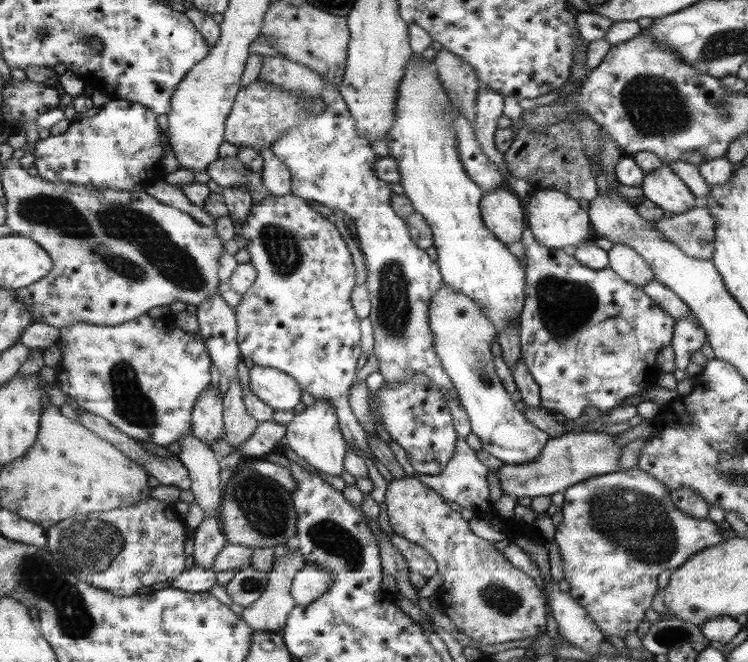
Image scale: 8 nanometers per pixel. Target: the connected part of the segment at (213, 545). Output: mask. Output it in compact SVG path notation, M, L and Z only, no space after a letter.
M206 516L194 534L193 556L195 566L212 569L216 555L224 548L227 538L222 532L222 524L217 516Z

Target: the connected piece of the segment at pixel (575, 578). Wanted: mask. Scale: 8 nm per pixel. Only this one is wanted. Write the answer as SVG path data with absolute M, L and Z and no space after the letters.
M633 468L627 471L618 470L610 474L595 476L569 486L564 491L564 494L566 500L561 506L563 519L561 525L558 526L555 532L555 540L560 548L560 554L562 555L564 564L564 581L568 583L570 594L587 609L589 615L592 616L595 623L601 628L606 638L612 636L612 634L624 638L627 632L636 631L638 624L644 620L646 610L652 607L651 602L654 599L654 592L658 590L658 574L660 574L660 572L682 567L692 555L696 555L706 548L717 546L717 544L723 542L727 535L721 526L714 523L710 518L692 518L689 514L676 508L674 502L670 500L671 492L669 488L658 477L652 476L649 472L644 472L644 469Z

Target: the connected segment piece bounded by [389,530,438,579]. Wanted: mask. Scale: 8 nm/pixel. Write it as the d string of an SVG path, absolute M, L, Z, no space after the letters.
M390 531L391 541L402 553L407 562L408 568L412 573L418 573L429 579L438 572L435 558L419 544L414 544L406 540L403 536L396 535Z

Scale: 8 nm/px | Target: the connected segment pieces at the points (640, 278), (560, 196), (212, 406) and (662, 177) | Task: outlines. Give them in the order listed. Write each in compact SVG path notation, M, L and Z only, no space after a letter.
M615 244L608 252L609 268L628 281L628 284L644 288L650 280L654 280L654 273L648 263L628 245Z
M556 189L536 191L527 207L528 228L532 229L539 244L546 248L564 249L564 246L578 246L590 236L590 222L586 210L582 210L576 199L567 193Z
M207 388L193 411L193 435L206 446L212 446L225 435L223 421L223 396Z
M663 164L645 175L642 190L646 199L675 215L688 212L699 203L695 193L670 165Z

